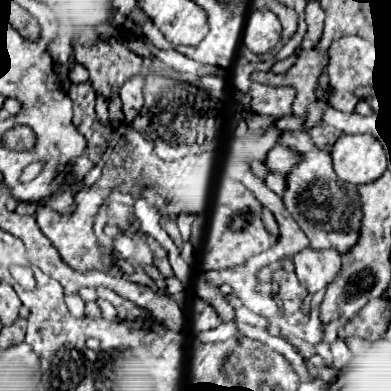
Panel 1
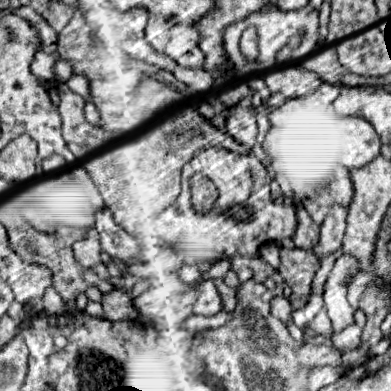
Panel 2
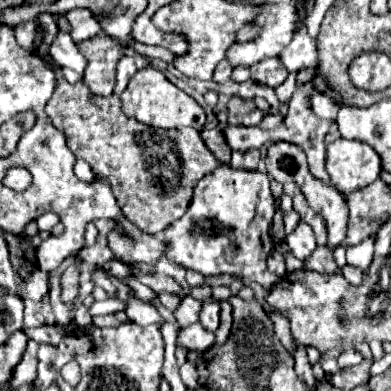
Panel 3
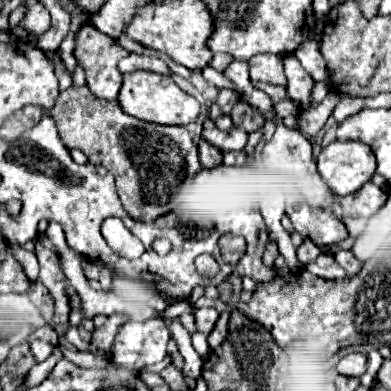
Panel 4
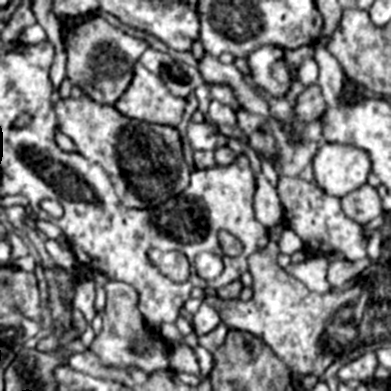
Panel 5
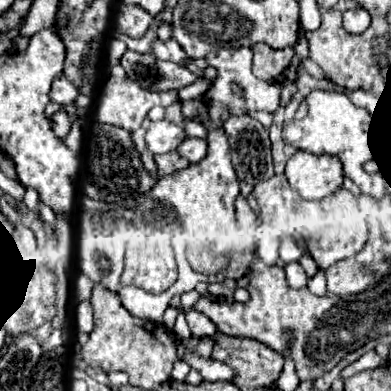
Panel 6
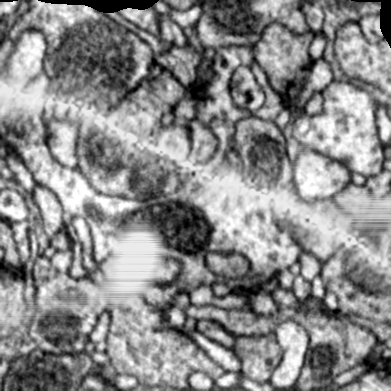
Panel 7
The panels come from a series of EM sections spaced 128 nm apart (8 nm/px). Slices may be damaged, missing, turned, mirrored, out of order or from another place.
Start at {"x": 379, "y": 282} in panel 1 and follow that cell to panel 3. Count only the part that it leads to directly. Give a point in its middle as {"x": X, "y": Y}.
{"x": 369, "y": 208}

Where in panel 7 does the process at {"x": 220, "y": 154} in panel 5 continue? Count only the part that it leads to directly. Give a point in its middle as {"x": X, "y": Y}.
{"x": 203, "y": 145}

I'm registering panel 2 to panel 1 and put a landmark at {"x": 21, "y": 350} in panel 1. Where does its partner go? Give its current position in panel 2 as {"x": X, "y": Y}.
{"x": 6, "y": 340}

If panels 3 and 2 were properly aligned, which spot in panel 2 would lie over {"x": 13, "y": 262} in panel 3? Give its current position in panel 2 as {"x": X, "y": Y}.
{"x": 4, "y": 247}

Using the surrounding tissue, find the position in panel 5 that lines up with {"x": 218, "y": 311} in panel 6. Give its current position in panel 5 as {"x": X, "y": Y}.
{"x": 226, "y": 313}

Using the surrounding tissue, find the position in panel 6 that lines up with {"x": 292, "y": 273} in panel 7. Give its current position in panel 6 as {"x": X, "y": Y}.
{"x": 280, "y": 269}

